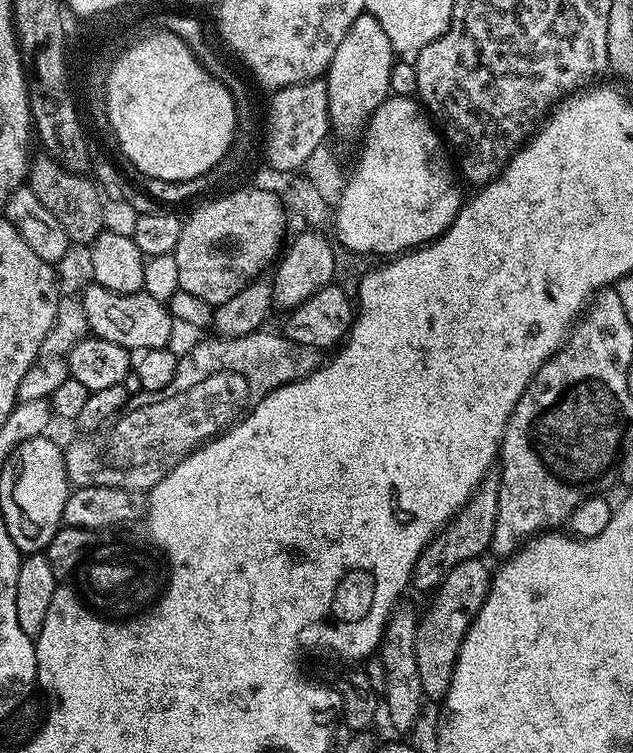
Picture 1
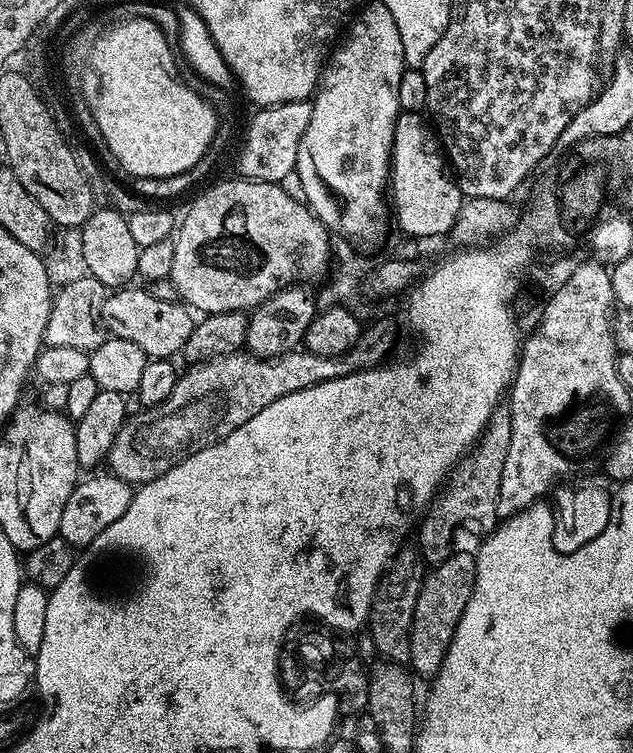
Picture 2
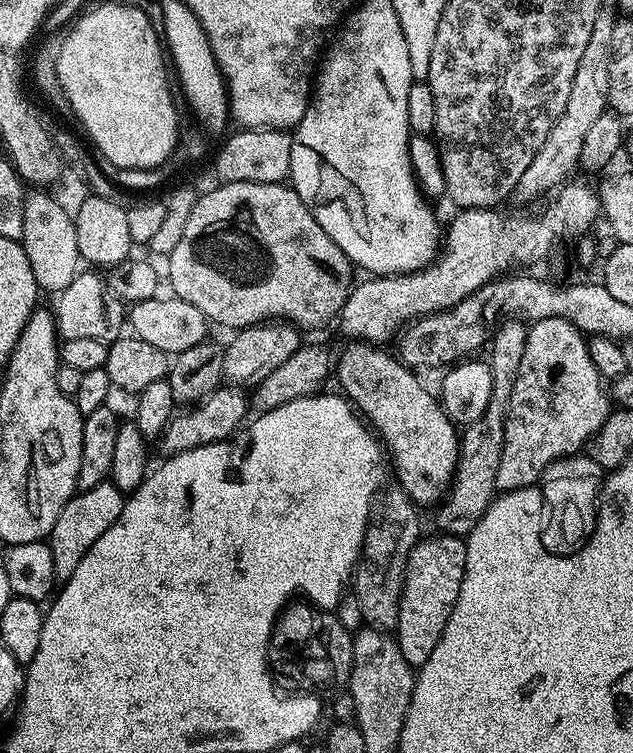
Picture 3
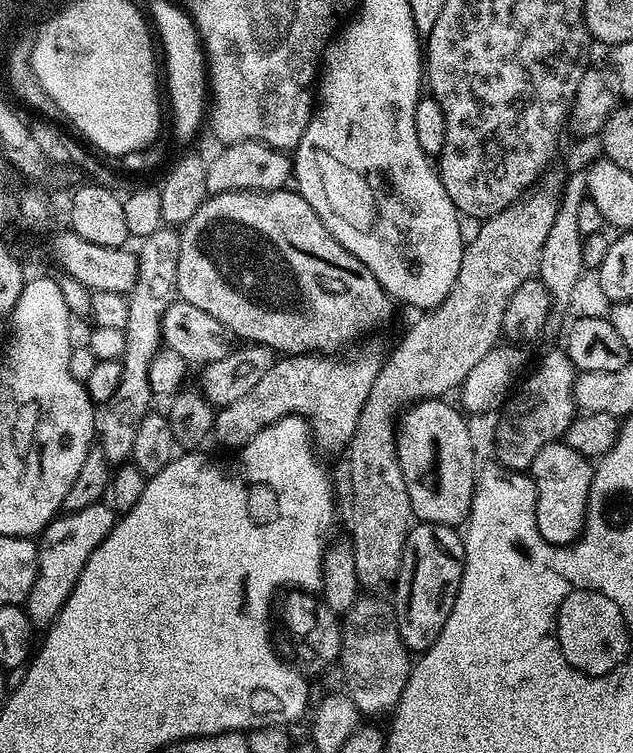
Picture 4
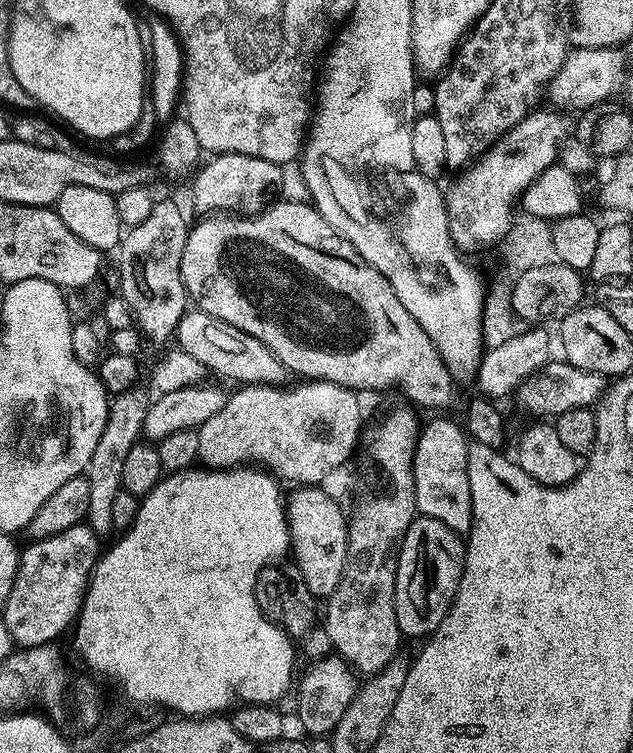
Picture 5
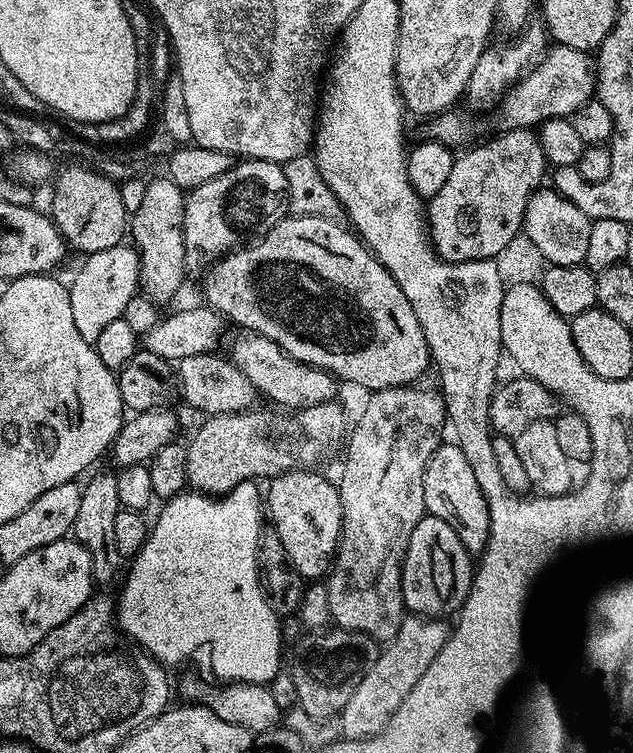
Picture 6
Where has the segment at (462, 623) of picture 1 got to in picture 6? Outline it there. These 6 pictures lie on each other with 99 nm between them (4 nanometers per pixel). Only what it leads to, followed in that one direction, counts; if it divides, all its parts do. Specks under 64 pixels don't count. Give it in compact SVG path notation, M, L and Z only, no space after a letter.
M425 514L417 522L410 534L408 549L404 552L404 567L400 570L400 589L402 590L405 609L417 616L429 618L440 614L440 611L447 606L448 599L452 596L452 591L460 583L463 585L469 579L470 564L468 568L468 560L470 560L470 554L462 546L458 534L454 534L454 530L450 530L450 526L446 526L446 522L442 522L442 518Z

